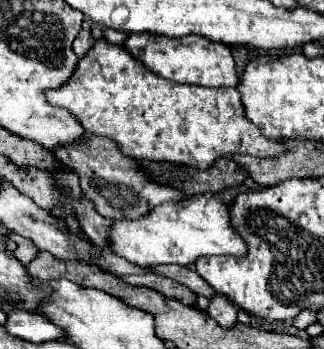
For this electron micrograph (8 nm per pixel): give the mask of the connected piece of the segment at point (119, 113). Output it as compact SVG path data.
M97 24L91 27L92 35L97 37L93 49L85 55L85 59L79 59L77 73L65 83L61 89L53 89L47 93L47 101L57 107L65 107L71 111L85 131L101 137L113 139L125 155L137 157L137 159L149 159L149 161L171 161L181 165L191 165L197 169L209 169L215 159L227 157L227 155L255 155L255 157L277 157L285 151L285 145L281 139L267 139L261 135L257 125L253 125L243 111L241 95L233 87L199 87L199 85L187 85L187 83L169 83L163 77L157 77L155 73L149 73L143 65L137 65L129 53L125 53L119 45L111 45L103 39L103 31Z

